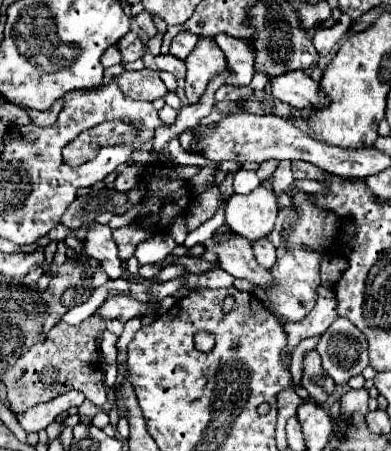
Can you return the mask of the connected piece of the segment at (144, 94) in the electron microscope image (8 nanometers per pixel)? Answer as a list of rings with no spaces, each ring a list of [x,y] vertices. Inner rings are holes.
[[[142,69],[142,71],[124,71],[120,77],[114,79],[120,89],[138,101],[154,101],[168,93],[164,81],[160,79],[158,71]]]

